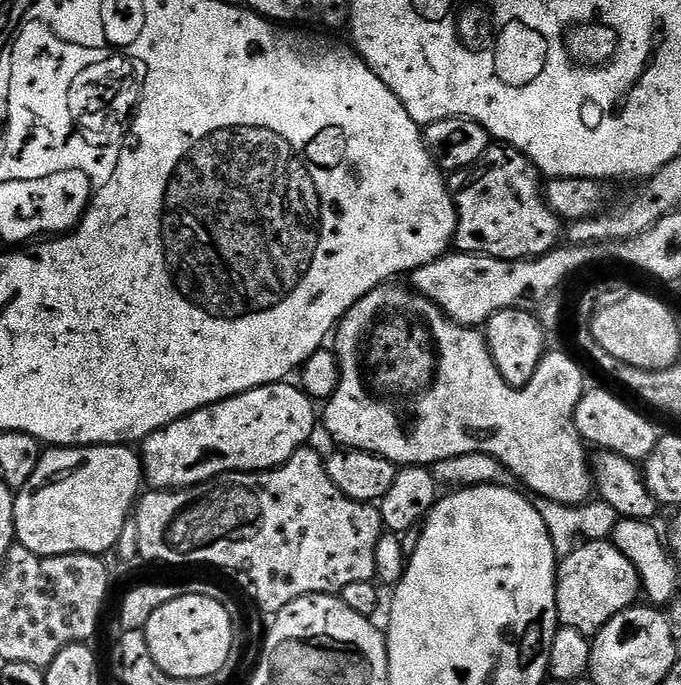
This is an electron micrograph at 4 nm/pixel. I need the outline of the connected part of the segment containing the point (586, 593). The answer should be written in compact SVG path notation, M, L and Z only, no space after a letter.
M608 540L581 543L569 556L559 561L556 570L556 619L563 627L573 628L583 636L593 637L622 610L633 607L637 603L636 595L641 595L640 575L634 570L630 558L622 554Z

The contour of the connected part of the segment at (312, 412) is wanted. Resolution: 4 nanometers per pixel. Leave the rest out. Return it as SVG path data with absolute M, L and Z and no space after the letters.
M292 382L267 384L207 408L200 408L189 416L167 424L162 430L150 434L142 441L142 476L147 487L152 490L175 490L192 488L195 484L205 484L206 481L221 476L227 472L263 472L266 468L276 468L285 464L291 456L305 447L312 436L312 431L318 428L317 405L306 395L303 388Z

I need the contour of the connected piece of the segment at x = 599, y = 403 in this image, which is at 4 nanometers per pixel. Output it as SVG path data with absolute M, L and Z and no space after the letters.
M589 387L576 407L576 429L585 445L601 452L613 452L627 460L643 462L654 450L661 433L639 412L624 400L619 400L604 388Z

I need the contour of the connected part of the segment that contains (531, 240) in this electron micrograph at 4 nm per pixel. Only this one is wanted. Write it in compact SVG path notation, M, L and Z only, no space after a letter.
M497 143L468 168L447 177L448 192L456 207L456 235L454 248L457 253L474 256L493 256L499 260L530 260L544 256L562 240L562 221L550 210L542 191L542 173L516 148Z

